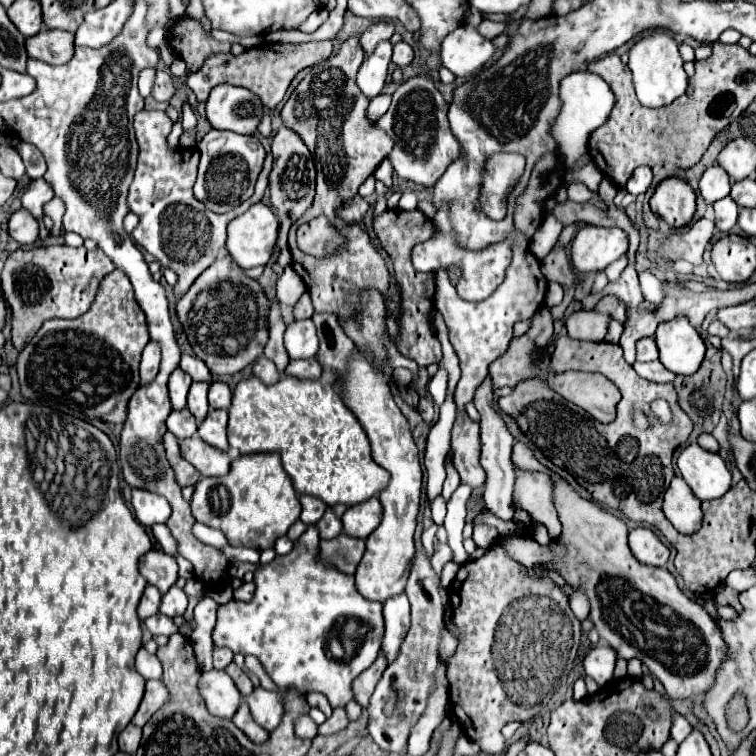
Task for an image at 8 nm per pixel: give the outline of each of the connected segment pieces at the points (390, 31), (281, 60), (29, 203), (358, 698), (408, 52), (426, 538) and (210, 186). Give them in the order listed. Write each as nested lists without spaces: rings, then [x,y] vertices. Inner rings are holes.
[[[378,21],[378,23],[372,23],[364,35],[360,37],[360,43],[362,43],[362,49],[366,53],[372,53],[374,47],[378,45],[378,41],[384,41],[384,39],[390,39],[396,31],[396,25],[394,23],[388,23],[388,21]]]
[[[316,41],[316,43],[300,43],[300,45],[264,43],[258,47],[246,49],[238,57],[234,57],[232,53],[218,53],[218,55],[212,53],[212,57],[204,61],[200,71],[186,75],[186,85],[196,93],[198,101],[206,101],[210,89],[216,85],[222,85],[222,83],[240,85],[254,91],[268,109],[274,109],[284,99],[284,93],[288,91],[294,75],[306,67],[312,67],[328,59],[330,53],[332,53],[332,41]]]
[[[34,179],[28,183],[24,195],[22,195],[22,207],[28,209],[36,219],[44,217],[44,205],[54,197],[50,185],[44,179]]]
[[[380,653],[378,659],[374,661],[374,665],[368,667],[362,675],[358,675],[358,677],[354,679],[354,683],[352,683],[352,693],[354,693],[354,701],[356,701],[360,707],[366,709],[366,705],[368,705],[372,693],[374,693],[374,687],[376,687],[376,683],[380,681],[380,677],[382,677],[382,673],[384,673],[386,667],[388,667],[388,663],[386,663],[386,659],[384,659],[384,653]]]
[[[400,41],[400,43],[396,43],[396,45],[394,45],[392,63],[394,63],[396,67],[406,67],[406,65],[410,65],[410,63],[412,63],[412,59],[414,59],[414,51],[412,51],[412,47],[410,47],[408,43]]]
[[[433,524],[431,527],[425,529],[422,533],[421,537],[422,545],[429,559],[431,559],[434,553],[433,539],[436,536],[437,530],[438,530],[438,525]]]
[[[212,129],[204,135],[204,139],[196,145],[200,151],[200,169],[194,185],[194,195],[214,213],[226,213],[232,207],[240,205],[254,193],[254,183],[262,171],[262,163],[266,151],[258,137],[254,135],[238,135],[234,131],[218,131]]]

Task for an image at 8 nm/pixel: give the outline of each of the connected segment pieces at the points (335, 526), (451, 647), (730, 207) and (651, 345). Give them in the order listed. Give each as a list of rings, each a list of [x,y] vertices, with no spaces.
[[[330,507],[326,509],[324,517],[322,517],[314,527],[318,529],[320,539],[334,539],[334,537],[338,537],[338,535],[342,533],[342,523],[340,523],[340,519],[332,513]]]
[[[446,622],[441,632],[441,645],[440,645],[440,657],[443,663],[446,665],[447,660],[454,654],[458,645],[457,639],[449,632]]]
[[[724,197],[724,199],[716,201],[714,211],[716,211],[716,227],[720,231],[730,231],[736,225],[738,205],[736,205],[736,201],[732,197]]]
[[[646,337],[646,339],[640,339],[638,341],[638,361],[656,361],[658,359],[658,347],[656,347],[656,341],[654,337]]]

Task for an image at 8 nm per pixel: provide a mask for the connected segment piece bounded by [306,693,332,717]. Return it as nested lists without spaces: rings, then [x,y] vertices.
[[[306,693],[306,701],[308,701],[312,707],[318,707],[326,717],[332,713],[332,707],[330,707],[328,699],[326,699],[322,693]]]

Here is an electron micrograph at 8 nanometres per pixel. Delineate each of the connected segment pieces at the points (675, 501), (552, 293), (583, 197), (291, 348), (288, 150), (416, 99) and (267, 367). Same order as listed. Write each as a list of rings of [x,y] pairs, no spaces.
[[[676,475],[664,495],[664,515],[680,533],[696,533],[702,525],[700,499],[694,497],[686,481]]]
[[[549,282],[548,283],[548,292],[546,293],[545,297],[545,304],[552,308],[560,304],[564,298],[564,290],[558,283]]]
[[[572,183],[568,185],[568,199],[576,201],[576,203],[584,203],[584,201],[592,201],[592,199],[600,199],[598,193],[593,193],[582,183]]]
[[[312,319],[294,321],[286,327],[284,347],[290,359],[310,359],[318,353],[318,337]]]
[[[282,125],[278,133],[272,137],[272,155],[274,155],[274,169],[270,173],[270,201],[272,201],[272,207],[278,211],[278,219],[280,219],[280,237],[278,237],[278,247],[276,247],[280,249],[286,245],[286,235],[288,235],[290,225],[296,219],[300,219],[302,213],[312,205],[316,169],[314,169],[312,153],[304,145],[304,141],[298,137],[298,133],[288,129],[286,125]]]
[[[412,77],[398,85],[392,95],[390,109],[376,121],[378,129],[394,139],[394,149],[388,157],[398,177],[420,183],[424,187],[434,187],[436,181],[444,175],[448,165],[462,157],[462,147],[452,135],[448,125],[448,103],[434,87],[428,77]]]
[[[260,357],[260,359],[254,363],[252,375],[258,377],[258,379],[260,379],[262,383],[266,383],[266,385],[272,385],[272,383],[276,383],[276,381],[280,379],[280,373],[276,371],[276,365],[274,365],[270,359],[266,359],[266,357]]]

